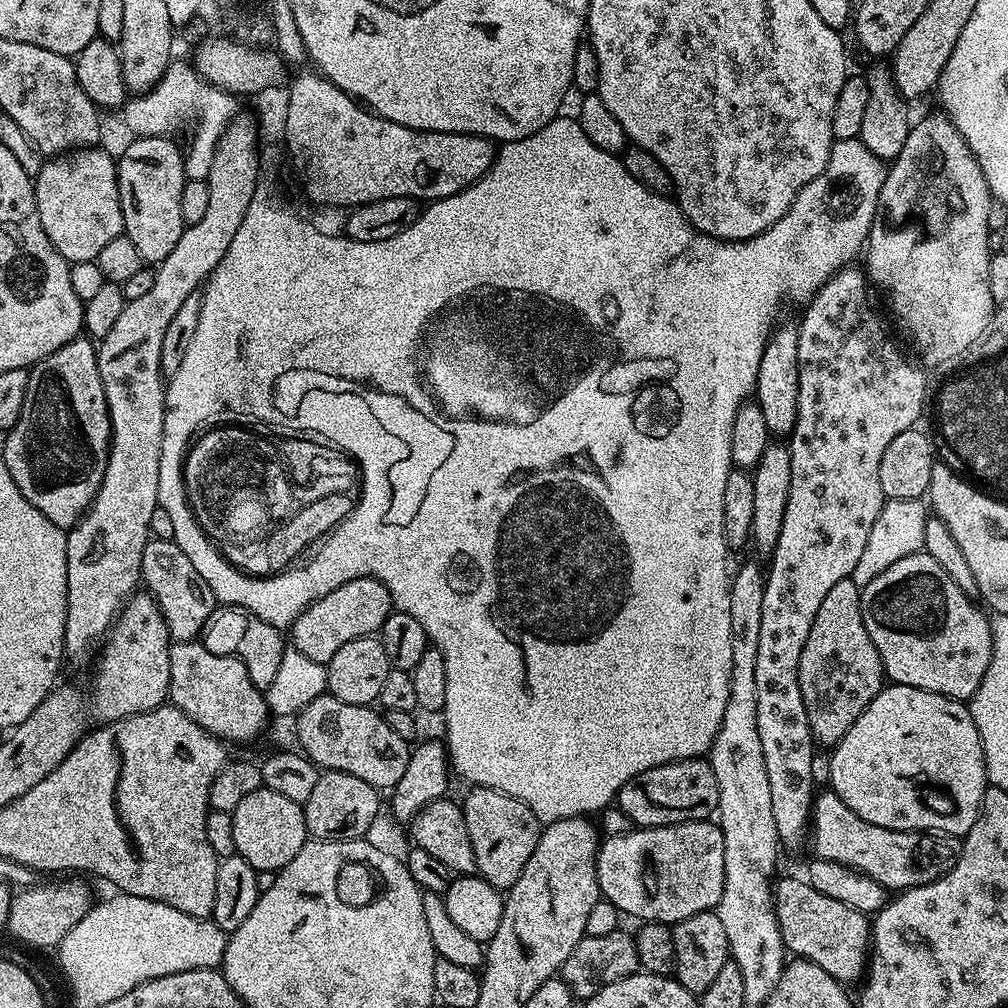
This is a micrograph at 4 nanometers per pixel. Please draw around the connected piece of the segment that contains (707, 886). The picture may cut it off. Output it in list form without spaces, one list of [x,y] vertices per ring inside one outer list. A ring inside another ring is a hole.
[[[711,819],[687,820],[661,828],[636,828],[621,836],[607,837],[596,853],[596,877],[601,897],[610,901],[625,917],[637,916],[640,922],[671,926],[699,912],[711,912],[722,898],[726,878],[722,830],[719,823]]]

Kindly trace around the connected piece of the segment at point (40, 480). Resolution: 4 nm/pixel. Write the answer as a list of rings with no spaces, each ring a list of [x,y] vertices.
[[[79,336],[32,365],[18,422],[3,437],[2,458],[22,494],[54,526],[71,530],[98,494],[108,465],[112,427],[97,368],[97,347]]]

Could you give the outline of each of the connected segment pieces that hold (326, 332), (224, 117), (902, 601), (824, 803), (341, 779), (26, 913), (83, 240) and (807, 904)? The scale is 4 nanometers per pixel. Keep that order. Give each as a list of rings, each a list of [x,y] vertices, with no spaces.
[[[557,118],[557,119],[554,119],[554,120],[552,120],[552,121],[551,121],[551,122],[550,122],[550,123],[549,123],[549,124],[547,124],[547,125],[546,125],[546,126],[542,126],[542,130],[538,130],[538,131],[537,131],[537,132],[535,132],[535,133],[534,133],[534,134],[530,134],[530,135],[529,135],[529,136],[527,136],[527,137],[526,137],[526,138],[522,138],[522,139],[521,139],[521,140],[510,140],[510,141],[507,141],[507,142],[504,142],[504,143],[501,143],[501,144],[500,144],[500,145],[499,145],[499,148],[498,148],[498,151],[497,151],[497,153],[496,153],[496,160],[495,160],[495,161],[494,161],[494,163],[492,163],[492,165],[491,165],[491,166],[490,166],[490,170],[489,170],[489,171],[488,171],[488,173],[487,173],[487,174],[486,174],[486,175],[485,175],[485,176],[484,176],[484,177],[483,177],[483,178],[482,178],[482,179],[480,179],[480,180],[479,180],[479,181],[478,181],[478,182],[474,182],[474,183],[473,183],[473,184],[471,184],[471,186],[469,186],[469,188],[464,188],[464,189],[463,189],[463,190],[462,190],[462,191],[461,191],[461,192],[459,192],[459,193],[458,193],[458,194],[454,194],[454,195],[453,195],[453,196],[447,196],[447,197],[446,197],[446,198],[442,198],[442,199],[441,199],[441,200],[434,200],[434,201],[431,201],[431,203],[429,203],[429,204],[428,204],[428,205],[427,205],[427,207],[425,207],[425,208],[424,208],[424,209],[423,209],[423,211],[421,211],[421,214],[420,214],[420,217],[419,217],[419,218],[417,218],[417,220],[416,220],[416,221],[415,221],[415,222],[414,222],[414,223],[412,223],[412,224],[411,224],[411,225],[410,225],[410,226],[409,226],[409,228],[407,228],[407,229],[406,229],[406,230],[402,230],[402,234],[394,234],[394,238],[382,238],[382,242],[354,242],[354,241],[353,241],[353,240],[352,240],[352,239],[351,239],[351,238],[350,238],[350,237],[348,237],[348,236],[346,236],[346,235],[343,235],[343,234],[337,234],[337,236],[327,236],[327,234],[326,234],[326,233],[324,233],[324,232],[319,232],[319,230],[318,230],[318,229],[316,229],[316,228],[315,228],[315,226],[314,226],[314,225],[312,225],[312,224],[307,224],[307,222],[306,222],[306,221],[304,221],[304,220],[303,220],[303,218],[302,218],[302,217],[300,217],[300,216],[299,216],[299,214],[298,214],[298,213],[296,213],[296,212],[291,212],[291,210],[290,210],[290,209],[288,209],[288,204],[287,204],[287,202],[286,202],[286,201],[284,201],[284,200],[283,200],[283,198],[282,198],[282,197],[280,197],[280,192],[279,192],[279,190],[278,190],[278,189],[276,189],[276,188],[275,188],[275,186],[274,186],[274,185],[272,185],[272,184],[271,184],[271,182],[270,182],[270,181],[268,181],[268,176],[272,176],[272,175],[274,175],[274,174],[275,174],[275,172],[276,172],[276,156],[275,156],[275,154],[274,154],[274,153],[272,153],[272,152],[267,152],[267,151],[265,151],[265,152],[264,152],[264,153],[263,153],[263,155],[261,155],[261,157],[260,157],[260,175],[261,175],[261,177],[264,177],[264,178],[261,178],[261,180],[260,180],[260,181],[258,181],[258,182],[257,182],[257,184],[256,184],[256,198],[255,198],[255,201],[254,201],[254,203],[253,203],[253,204],[252,204],[252,205],[251,205],[251,206],[250,206],[250,210],[246,210],[246,218],[242,218],[242,226],[238,226],[238,231],[236,231],[236,233],[235,233],[235,234],[234,234],[234,238],[233,238],[233,240],[232,240],[232,241],[230,241],[230,247],[228,247],[228,249],[226,249],[226,254],[225,254],[225,255],[224,255],[224,257],[223,257],[223,258],[222,258],[222,262],[218,262],[218,266],[217,266],[217,267],[216,267],[216,269],[215,269],[215,270],[213,270],[213,271],[212,271],[212,274],[211,274],[211,276],[209,276],[209,277],[208,277],[208,279],[207,279],[207,281],[206,281],[206,283],[205,283],[205,284],[204,284],[204,285],[203,285],[203,288],[202,288],[202,302],[201,302],[201,313],[200,313],[200,314],[198,314],[198,328],[197,328],[197,329],[196,329],[196,331],[195,331],[195,333],[194,333],[194,338],[192,338],[192,339],[191,339],[191,341],[190,341],[190,346],[188,346],[188,347],[187,347],[187,349],[186,349],[186,354],[185,354],[185,357],[184,357],[184,358],[183,358],[183,359],[182,359],[182,364],[181,364],[181,365],[180,365],[180,367],[178,367],[178,370],[177,370],[177,371],[176,371],[176,372],[175,372],[175,373],[173,373],[173,374],[172,374],[172,375],[171,375],[171,376],[170,376],[170,379],[169,379],[169,380],[168,380],[168,381],[167,381],[167,384],[166,384],[166,391],[165,391],[165,393],[164,393],[164,433],[163,433],[163,434],[162,434],[162,454],[161,454],[161,455],[160,455],[160,460],[174,460],[174,456],[180,456],[180,452],[181,452],[181,450],[183,450],[183,449],[184,449],[184,440],[188,440],[188,432],[192,432],[192,428],[196,428],[196,425],[195,425],[195,424],[197,424],[197,423],[198,423],[198,421],[200,421],[200,420],[201,420],[201,419],[203,419],[203,416],[206,416],[206,415],[207,415],[207,414],[208,414],[208,412],[212,412],[212,411],[213,411],[213,410],[214,410],[214,409],[216,409],[216,408],[232,408],[232,407],[234,407],[234,406],[235,406],[235,405],[242,405],[242,407],[243,407],[243,409],[244,409],[244,410],[245,410],[245,411],[251,411],[251,410],[258,410],[258,412],[259,412],[259,413],[260,413],[260,415],[261,415],[261,416],[264,416],[264,418],[265,418],[265,419],[280,419],[280,422],[281,422],[281,423],[286,423],[286,424],[288,424],[288,425],[290,425],[290,430],[291,430],[291,431],[292,431],[292,433],[294,433],[294,434],[323,434],[323,435],[324,435],[324,436],[327,436],[327,437],[329,437],[329,438],[331,438],[331,439],[332,439],[332,441],[334,441],[334,442],[338,442],[338,446],[342,446],[342,450],[346,450],[346,451],[347,451],[347,452],[348,452],[348,453],[350,453],[350,454],[351,454],[351,456],[353,456],[353,457],[354,457],[354,458],[358,458],[358,462],[359,462],[359,463],[360,463],[360,469],[361,469],[361,470],[362,470],[362,474],[363,474],[363,475],[364,475],[364,490],[363,490],[363,492],[361,492],[361,494],[360,494],[360,501],[359,501],[359,502],[358,502],[358,510],[357,510],[357,511],[356,511],[356,512],[355,512],[355,514],[353,514],[353,515],[351,515],[351,519],[346,519],[346,522],[342,522],[342,523],[341,523],[341,524],[339,524],[339,525],[338,525],[338,526],[337,526],[337,528],[333,528],[333,529],[332,529],[332,531],[331,531],[331,532],[329,532],[329,533],[327,533],[327,535],[328,535],[328,542],[327,542],[327,544],[325,544],[325,545],[321,545],[321,546],[320,546],[320,549],[318,549],[318,550],[317,550],[317,552],[316,552],[316,553],[315,553],[315,554],[314,554],[314,555],[313,555],[313,556],[312,556],[312,557],[311,557],[311,558],[308,558],[308,559],[312,559],[312,560],[308,560],[308,561],[306,561],[306,562],[305,562],[305,564],[300,564],[300,565],[298,565],[298,566],[297,566],[297,568],[294,568],[294,566],[288,566],[288,567],[285,567],[285,568],[284,568],[284,570],[283,570],[283,571],[279,571],[279,572],[277,572],[277,573],[276,573],[276,575],[274,575],[274,576],[264,576],[264,577],[263,577],[263,578],[261,578],[261,577],[260,577],[260,576],[259,576],[259,575],[249,575],[249,574],[245,574],[245,573],[244,573],[244,572],[242,572],[242,571],[241,571],[241,572],[232,572],[232,568],[228,568],[228,567],[226,567],[226,566],[225,566],[225,564],[224,564],[224,563],[223,563],[223,562],[222,562],[222,554],[221,554],[221,553],[220,553],[220,551],[219,551],[219,549],[218,549],[218,548],[215,548],[215,547],[214,547],[214,546],[209,546],[209,544],[208,544],[208,543],[205,543],[205,541],[204,541],[204,540],[203,540],[203,538],[202,538],[202,537],[201,537],[201,534],[200,534],[200,532],[198,532],[198,534],[196,534],[196,536],[192,536],[192,540],[175,540],[175,542],[176,542],[176,545],[178,545],[178,547],[180,547],[180,549],[181,549],[181,550],[182,550],[182,554],[186,554],[186,558],[190,558],[190,563],[192,563],[192,565],[193,565],[193,566],[194,566],[194,570],[198,570],[198,574],[202,574],[202,578],[203,578],[203,579],[204,579],[204,581],[206,581],[206,583],[207,583],[207,584],[208,584],[208,585],[209,585],[209,586],[210,586],[210,590],[211,590],[211,591],[212,591],[212,592],[213,592],[213,594],[215,594],[215,595],[216,595],[216,599],[217,599],[217,601],[219,601],[219,603],[220,603],[220,604],[221,604],[221,605],[224,605],[224,606],[231,606],[231,607],[234,607],[234,608],[244,608],[244,609],[246,609],[246,611],[247,611],[247,612],[253,612],[253,614],[254,614],[254,615],[255,615],[255,616],[257,616],[257,617],[258,617],[258,618],[262,618],[262,619],[263,619],[263,620],[265,620],[265,621],[266,621],[266,622],[270,622],[270,623],[271,623],[271,624],[272,624],[272,625],[273,625],[273,626],[275,626],[275,628],[279,628],[279,629],[281,629],[281,630],[284,630],[284,629],[287,629],[287,628],[288,628],[288,627],[289,627],[289,626],[290,626],[290,625],[291,625],[291,624],[293,624],[293,623],[294,623],[294,621],[296,621],[296,619],[297,619],[297,618],[298,618],[298,614],[302,614],[302,610],[306,610],[306,609],[307,609],[307,608],[309,608],[309,606],[310,606],[310,605],[311,605],[311,604],[312,604],[312,603],[314,603],[314,602],[315,602],[315,600],[321,600],[321,598],[322,598],[322,597],[324,597],[324,596],[325,596],[325,595],[326,595],[326,594],[330,594],[330,590],[338,590],[338,586],[342,586],[342,585],[343,585],[343,584],[345,584],[345,583],[346,583],[346,582],[350,582],[350,581],[351,581],[351,580],[353,580],[353,579],[354,579],[354,578],[366,578],[366,577],[367,577],[367,576],[373,576],[373,577],[374,577],[374,579],[375,579],[375,580],[381,580],[381,581],[382,581],[382,582],[383,582],[383,584],[384,584],[384,585],[385,585],[385,586],[386,586],[386,590],[390,590],[390,594],[391,594],[391,595],[392,595],[392,602],[393,602],[393,605],[394,605],[394,608],[395,608],[395,611],[397,611],[397,612],[409,612],[409,613],[410,613],[410,615],[412,615],[412,616],[413,616],[413,617],[414,617],[414,618],[418,618],[418,622],[419,622],[419,623],[420,623],[420,624],[421,624],[421,626],[422,626],[422,630],[426,630],[426,634],[427,634],[427,635],[428,635],[428,638],[429,638],[429,641],[431,641],[431,643],[432,643],[432,644],[433,644],[433,645],[434,645],[434,647],[436,647],[436,648],[437,648],[437,650],[438,650],[438,651],[440,651],[440,653],[441,653],[441,654],[442,654],[442,658],[446,658],[446,702],[445,702],[445,703],[444,703],[444,710],[443,710],[443,713],[442,713],[442,719],[444,719],[444,728],[445,728],[445,730],[446,730],[446,731],[448,731],[448,736],[447,736],[447,735],[446,735],[446,747],[447,747],[447,750],[448,750],[448,755],[449,755],[449,757],[450,757],[450,764],[451,764],[451,767],[452,767],[452,768],[453,768],[453,769],[455,769],[455,771],[456,771],[456,768],[457,768],[457,770],[458,770],[458,771],[460,771],[460,772],[461,772],[461,774],[462,774],[462,775],[464,775],[464,776],[465,776],[465,778],[466,778],[466,779],[468,779],[468,780],[469,780],[469,782],[470,782],[470,783],[469,783],[469,785],[472,785],[472,786],[475,786],[475,787],[478,787],[478,788],[493,788],[493,789],[494,789],[494,790],[498,790],[498,791],[499,791],[499,792],[501,792],[501,793],[502,793],[502,794],[506,794],[506,795],[507,795],[507,796],[509,796],[509,797],[510,797],[510,798],[518,798],[518,799],[519,799],[519,800],[520,800],[520,801],[521,801],[521,802],[522,802],[522,803],[523,803],[523,804],[525,804],[525,805],[526,805],[526,806],[530,806],[530,810],[531,810],[531,811],[532,811],[532,812],[533,812],[533,813],[534,813],[534,815],[536,815],[536,819],[537,819],[537,820],[539,820],[539,821],[540,821],[540,823],[541,823],[541,825],[544,825],[544,826],[547,826],[547,825],[550,825],[550,824],[553,824],[553,823],[554,823],[554,822],[558,822],[558,821],[559,821],[559,820],[565,820],[565,819],[566,819],[566,818],[570,818],[570,817],[571,817],[571,816],[583,816],[583,817],[585,817],[585,818],[588,818],[588,817],[591,817],[591,816],[592,816],[592,815],[593,815],[593,814],[599,814],[599,813],[601,813],[601,812],[603,812],[603,811],[604,811],[604,809],[605,809],[605,808],[607,808],[607,807],[609,807],[609,805],[611,805],[611,804],[612,804],[612,803],[613,803],[613,801],[615,801],[615,799],[616,799],[616,795],[617,795],[617,794],[618,794],[618,793],[620,793],[620,791],[621,791],[621,790],[622,790],[622,786],[626,786],[626,782],[630,782],[630,778],[634,778],[634,777],[635,777],[635,776],[637,776],[637,775],[638,775],[638,774],[642,774],[642,770],[650,770],[650,769],[651,769],[651,768],[653,768],[653,767],[654,767],[654,766],[662,766],[662,765],[663,765],[663,764],[669,764],[669,763],[670,763],[670,762],[674,762],[674,761],[675,761],[675,760],[694,760],[694,759],[697,759],[697,758],[700,758],[700,757],[703,757],[703,756],[704,756],[704,755],[705,755],[705,753],[707,753],[707,752],[708,752],[708,751],[709,751],[709,749],[711,749],[711,746],[712,746],[712,743],[713,743],[713,742],[714,742],[714,738],[715,738],[715,737],[716,737],[716,735],[717,735],[717,734],[718,734],[718,726],[722,726],[722,714],[726,714],[726,698],[730,698],[730,670],[731,670],[731,669],[732,669],[732,655],[731,655],[731,654],[730,654],[730,590],[729,590],[729,589],[728,589],[728,585],[729,585],[729,583],[730,583],[730,568],[729,568],[729,572],[728,572],[728,555],[730,555],[730,549],[729,549],[729,546],[728,546],[728,543],[727,543],[727,542],[726,542],[726,538],[725,538],[725,537],[724,537],[724,531],[723,531],[723,530],[722,530],[722,498],[723,498],[723,497],[724,497],[724,494],[725,494],[725,491],[726,491],[726,478],[727,478],[727,477],[728,477],[728,475],[729,475],[729,474],[730,474],[730,473],[731,473],[731,472],[732,472],[732,471],[733,471],[733,470],[734,470],[734,465],[733,465],[733,463],[732,463],[732,459],[731,459],[731,458],[730,458],[730,426],[734,426],[734,414],[735,414],[735,413],[736,413],[736,411],[737,411],[737,410],[738,410],[738,409],[739,409],[739,408],[740,408],[740,407],[742,407],[742,406],[743,406],[743,404],[745,404],[745,402],[746,402],[746,401],[747,401],[747,400],[748,400],[748,399],[749,399],[749,397],[751,397],[751,396],[752,396],[752,395],[753,395],[753,393],[755,393],[755,390],[756,390],[756,375],[757,375],[757,374],[758,374],[758,362],[762,362],[762,350],[763,350],[763,349],[764,349],[764,347],[765,347],[765,346],[766,346],[766,342],[767,342],[767,341],[768,341],[768,338],[769,338],[769,336],[771,336],[771,335],[772,335],[772,333],[773,333],[773,331],[774,331],[774,325],[775,325],[775,324],[776,324],[776,323],[777,323],[777,320],[776,320],[776,315],[778,315],[778,314],[779,314],[779,312],[780,312],[780,303],[782,303],[782,302],[783,302],[783,300],[788,300],[788,299],[792,299],[792,300],[801,300],[801,302],[807,302],[807,301],[809,301],[809,300],[811,300],[811,299],[812,299],[812,296],[813,296],[813,295],[814,295],[814,294],[815,294],[815,293],[816,293],[816,291],[817,291],[817,290],[818,290],[818,289],[819,289],[819,288],[821,288],[821,286],[822,286],[822,285],[823,285],[823,284],[824,284],[824,283],[826,283],[826,282],[827,282],[827,280],[829,280],[829,279],[830,279],[830,277],[832,277],[832,276],[833,276],[833,274],[835,274],[835,273],[836,273],[836,272],[837,272],[837,271],[838,271],[838,270],[839,270],[839,268],[846,268],[846,267],[849,267],[849,265],[851,265],[851,264],[852,264],[852,263],[853,263],[853,261],[855,261],[855,260],[852,260],[852,259],[854,259],[854,258],[855,258],[855,256],[856,256],[856,255],[857,255],[857,256],[856,256],[856,259],[857,259],[857,257],[859,257],[859,256],[860,256],[860,255],[861,255],[861,252],[862,252],[862,249],[863,249],[863,248],[864,248],[864,247],[865,247],[865,244],[866,244],[866,241],[867,241],[867,238],[868,238],[868,231],[870,231],[870,229],[871,229],[871,228],[872,228],[872,223],[873,223],[873,222],[874,222],[874,214],[875,214],[875,213],[876,213],[876,207],[877,207],[877,206],[878,206],[878,198],[879,198],[879,197],[880,197],[880,191],[881,191],[881,190],[882,190],[882,182],[883,182],[883,181],[884,181],[884,174],[885,174],[885,171],[886,171],[886,164],[885,164],[885,161],[883,161],[883,160],[879,160],[879,159],[878,159],[878,157],[877,157],[877,156],[875,156],[875,155],[874,155],[874,154],[872,154],[872,153],[871,153],[871,152],[870,152],[870,150],[866,150],[866,146],[865,146],[865,145],[864,145],[864,144],[863,144],[863,142],[861,142],[861,140],[860,140],[860,139],[858,139],[858,138],[857,138],[857,139],[852,139],[852,140],[837,140],[837,141],[835,141],[835,143],[833,143],[833,145],[832,145],[832,153],[831,153],[831,154],[830,154],[830,158],[829,158],[829,159],[828,159],[828,161],[827,161],[827,162],[826,162],[826,170],[822,170],[822,174],[818,174],[818,178],[814,178],[814,182],[806,182],[806,186],[802,186],[802,190],[801,190],[801,191],[800,191],[800,193],[799,193],[799,194],[798,194],[798,198],[794,198],[794,202],[793,202],[793,203],[792,203],[792,205],[791,205],[791,206],[790,206],[790,210],[786,210],[786,214],[782,214],[782,218],[778,218],[778,222],[774,222],[774,226],[770,226],[770,227],[769,227],[769,228],[768,228],[768,229],[766,229],[766,231],[765,231],[765,232],[763,232],[763,233],[762,233],[762,234],[758,234],[758,235],[757,235],[757,236],[755,236],[755,237],[754,237],[754,238],[750,238],[750,239],[749,239],[749,240],[716,240],[716,239],[715,239],[715,238],[714,238],[714,237],[712,237],[712,236],[707,236],[707,235],[706,235],[706,234],[705,234],[705,232],[700,232],[700,231],[699,231],[699,230],[698,230],[698,229],[696,229],[696,227],[695,227],[695,226],[694,226],[694,225],[692,225],[692,223],[690,223],[690,221],[688,221],[688,220],[687,220],[687,218],[685,218],[685,216],[684,216],[684,212],[683,212],[683,211],[682,211],[682,210],[681,210],[681,208],[680,208],[680,206],[679,206],[679,204],[677,204],[677,203],[676,203],[676,201],[675,201],[675,199],[672,199],[672,198],[669,198],[669,197],[666,197],[666,196],[659,196],[659,195],[658,195],[658,194],[654,194],[654,193],[653,193],[653,192],[651,192],[651,191],[650,191],[650,190],[646,190],[646,186],[642,186],[642,182],[638,182],[638,181],[637,181],[637,180],[636,180],[636,179],[635,179],[635,178],[634,178],[634,177],[632,177],[632,175],[630,175],[630,170],[626,170],[626,166],[625,166],[625,165],[624,165],[624,162],[623,162],[623,159],[621,159],[621,157],[620,157],[620,156],[619,156],[619,155],[616,155],[616,154],[613,154],[613,153],[611,153],[611,152],[607,152],[607,151],[606,151],[606,150],[598,150],[598,146],[594,146],[594,142],[590,142],[590,138],[586,138],[586,133],[585,133],[585,132],[583,132],[583,131],[582,131],[582,126],[581,126],[581,125],[580,125],[580,121],[579,121],[579,120],[561,120],[561,119],[559,119],[559,118]]]
[[[173,62],[149,92],[133,95],[123,105],[122,113],[124,112],[124,124],[132,131],[133,137],[176,134],[172,132],[178,131],[183,124],[192,124],[192,152],[196,156],[208,158],[211,157],[214,147],[212,124],[229,124],[238,115],[236,100],[237,97],[233,93],[207,84],[191,63]]]
[[[921,550],[906,558],[898,558],[894,566],[886,566],[878,578],[874,578],[860,593],[862,618],[866,622],[866,634],[882,658],[884,675],[893,684],[914,686],[918,690],[930,690],[951,700],[971,701],[978,690],[992,657],[992,625],[989,617],[976,609],[977,601],[967,596],[959,586]]]
[[[824,791],[821,796],[819,793],[812,801],[810,845],[812,844],[813,850],[816,851],[813,852],[815,859],[842,862],[842,866],[850,866],[863,876],[874,878],[874,882],[878,882],[886,890],[903,890],[929,884],[938,877],[946,875],[958,862],[961,837],[930,832],[895,832],[886,830],[882,826],[874,826],[870,822],[858,818],[858,814],[854,814],[854,810],[850,810],[850,806],[843,804],[835,792]]]
[[[321,771],[314,791],[302,805],[308,835],[313,840],[358,840],[369,835],[380,812],[381,793],[370,782],[345,772]]]
[[[60,878],[57,884],[40,884],[29,886],[17,891],[12,898],[10,914],[6,931],[13,936],[21,945],[32,948],[52,948],[55,949],[82,922],[82,918],[91,910],[94,897],[92,892],[83,884],[80,878]]]
[[[93,146],[62,157],[45,159],[41,172],[35,176],[36,205],[38,218],[42,222],[42,230],[46,230],[46,238],[50,238],[54,250],[62,254],[62,258],[68,261],[69,265],[96,260],[98,254],[102,254],[102,250],[113,238],[124,235],[116,166],[117,161],[114,156],[103,152],[100,146]]]
[[[792,876],[775,881],[774,899],[782,942],[793,957],[822,966],[826,974],[841,982],[859,981],[865,975],[870,960],[870,920],[865,913],[818,894],[814,886]]]

